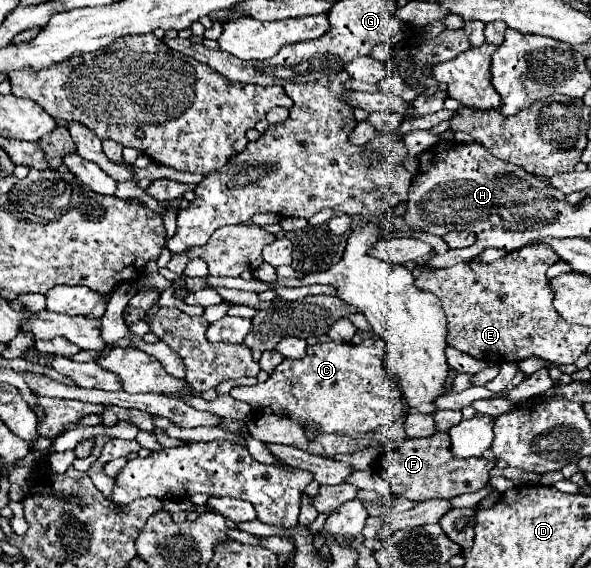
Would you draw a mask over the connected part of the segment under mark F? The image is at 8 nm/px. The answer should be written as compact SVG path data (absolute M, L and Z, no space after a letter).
M435 432L433 436L427 436L427 438L407 438L405 442L401 442L401 446L397 450L385 454L381 458L381 476L387 480L393 494L423 502L423 500L431 500L431 498L455 498L455 496L465 494L465 492L481 490L489 482L489 470L493 466L495 466L495 462L487 462L485 458L467 458L467 460L451 458L447 434Z

